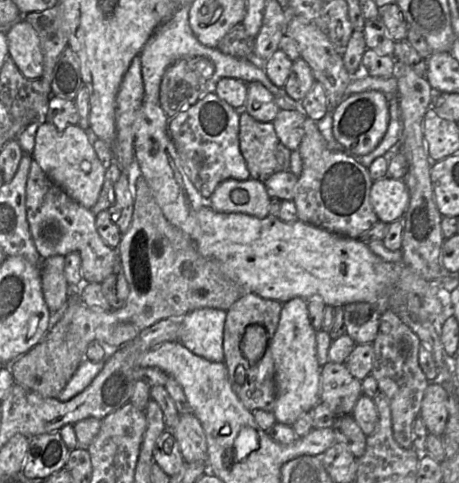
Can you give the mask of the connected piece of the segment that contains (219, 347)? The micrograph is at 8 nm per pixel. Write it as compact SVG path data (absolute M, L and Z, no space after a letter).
M194 310L180 319L179 341L192 353L212 362L224 362L223 332L226 311Z

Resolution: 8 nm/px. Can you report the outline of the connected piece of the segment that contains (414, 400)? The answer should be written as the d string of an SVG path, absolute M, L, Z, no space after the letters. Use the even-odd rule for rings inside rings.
M391 308L380 314L379 330L373 341L374 358L372 376L389 400L393 437L405 449L413 448L412 426L419 416L421 402L429 384L419 364L420 339Z

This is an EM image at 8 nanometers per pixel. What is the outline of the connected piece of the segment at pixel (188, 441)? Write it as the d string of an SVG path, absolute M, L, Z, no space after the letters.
M193 414L180 415L178 424L172 429L177 439L185 463L207 460L207 441L204 430L198 418Z

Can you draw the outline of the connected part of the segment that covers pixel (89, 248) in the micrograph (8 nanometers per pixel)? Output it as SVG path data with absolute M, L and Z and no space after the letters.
M33 160L26 184L26 212L35 248L42 260L55 255L67 256L79 252L84 283L101 284L115 271L117 250L109 247L96 228L96 216L90 210L69 197Z

